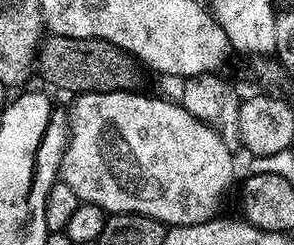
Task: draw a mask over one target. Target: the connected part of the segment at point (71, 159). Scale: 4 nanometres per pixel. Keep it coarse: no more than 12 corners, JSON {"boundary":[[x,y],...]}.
{"boundary":[[82,92],[60,179],[178,228],[218,215],[225,139],[180,103]]}

